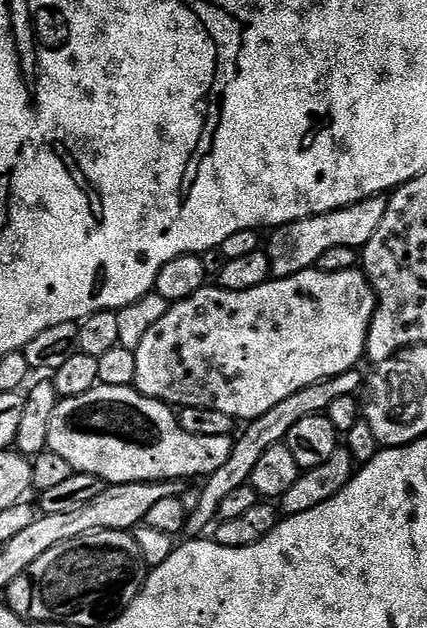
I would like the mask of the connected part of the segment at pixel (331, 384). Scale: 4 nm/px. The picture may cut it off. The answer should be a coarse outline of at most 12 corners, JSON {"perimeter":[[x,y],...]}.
{"perimeter":[[359,368],[302,387],[235,438],[203,482],[187,532],[217,520],[218,507],[251,482],[259,457],[290,427],[327,414],[365,388]]}

